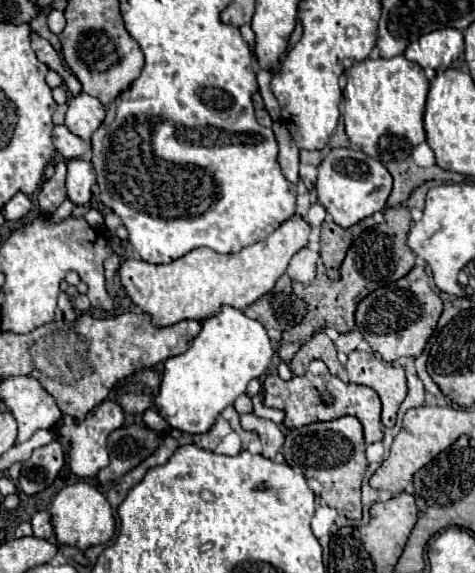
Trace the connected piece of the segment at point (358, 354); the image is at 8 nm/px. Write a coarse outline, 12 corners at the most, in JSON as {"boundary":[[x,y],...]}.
{"boundary":[[351,351],[349,381],[381,397],[385,427],[407,395],[405,371],[373,351]]}

